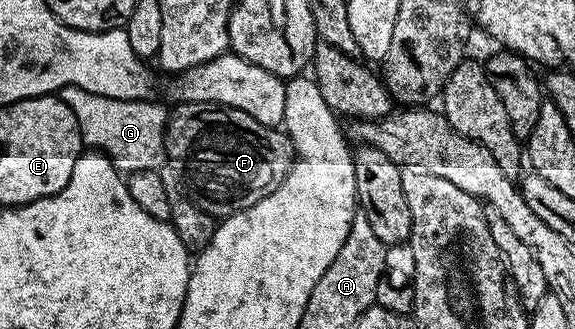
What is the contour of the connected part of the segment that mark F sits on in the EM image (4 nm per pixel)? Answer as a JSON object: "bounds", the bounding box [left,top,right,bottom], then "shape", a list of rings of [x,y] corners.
{"bounds":[165,102,295,220],"shape":[[[181,102],[169,110],[169,123],[165,126],[165,157],[181,181],[185,194],[214,220],[229,218],[235,212],[251,208],[251,204],[259,204],[259,200],[283,184],[295,161],[293,141],[284,129],[264,126],[251,120],[247,112],[239,112],[230,106],[216,106],[213,102]]]}

